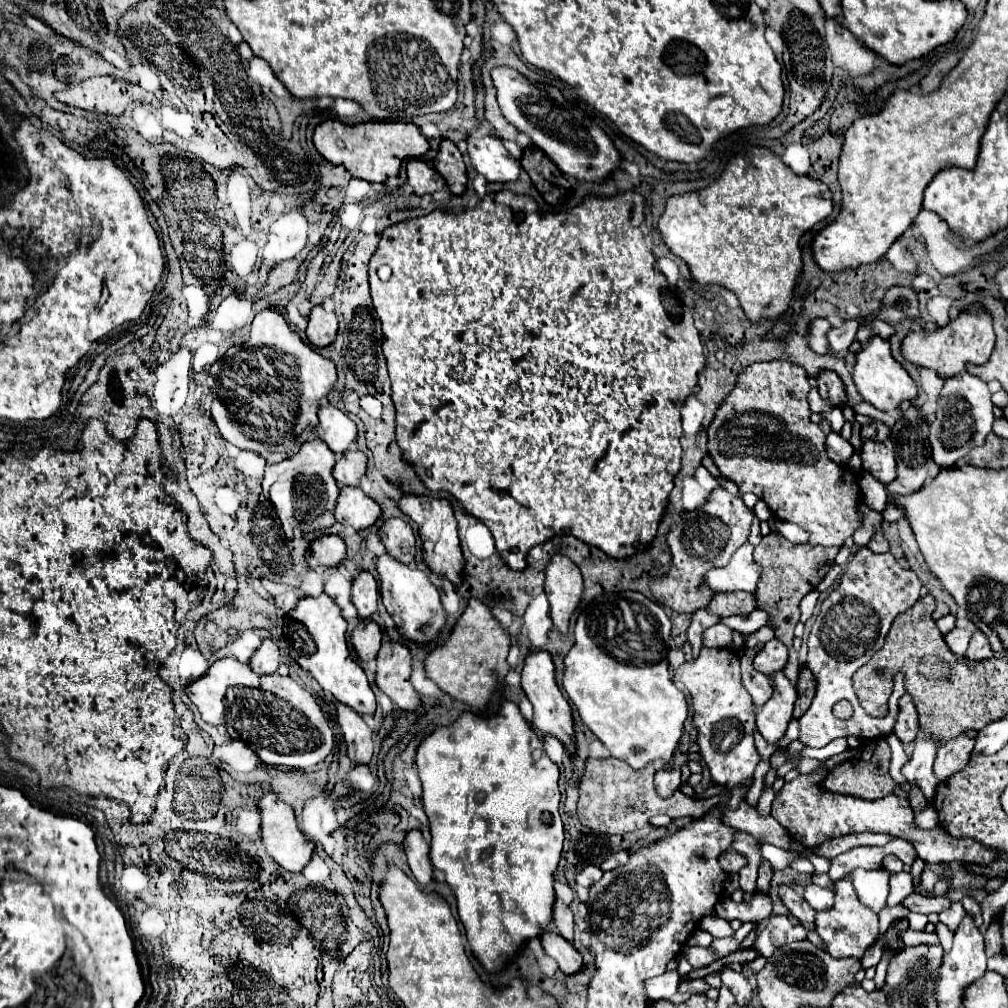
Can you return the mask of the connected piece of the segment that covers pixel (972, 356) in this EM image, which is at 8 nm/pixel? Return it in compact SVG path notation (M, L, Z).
M971 307L961 313L955 321L947 323L943 329L935 329L931 333L915 331L903 341L903 355L915 365L935 369L941 377L953 377L965 369L965 363L985 363L991 357L995 345L993 321L991 315L981 307Z

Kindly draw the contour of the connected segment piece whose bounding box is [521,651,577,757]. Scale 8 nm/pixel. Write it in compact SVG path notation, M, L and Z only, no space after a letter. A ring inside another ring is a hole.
M539 651L539 653L529 655L525 659L525 665L523 665L523 671L521 671L521 685L523 685L523 691L525 691L527 699L531 701L533 709L535 709L533 725L537 727L537 731L541 735L551 735L557 741L561 741L563 747L565 747L565 751L573 757L575 749L577 749L575 731L573 731L573 711L571 711L569 701L563 697L561 689L557 687L555 667L553 667L551 655L547 651Z

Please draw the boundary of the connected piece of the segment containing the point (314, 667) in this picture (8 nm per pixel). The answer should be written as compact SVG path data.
M329 595L319 597L307 597L297 603L297 607L285 617L283 627L285 639L289 643L291 657L309 671L315 681L323 687L323 691L329 691L339 703L351 707L359 715L373 715L377 701L369 687L365 671L353 661L347 647L347 621L341 617L339 607Z

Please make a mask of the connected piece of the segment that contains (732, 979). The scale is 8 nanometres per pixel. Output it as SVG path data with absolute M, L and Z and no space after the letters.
M725 967L725 969L721 971L721 981L723 981L723 983L729 987L729 991L735 995L737 1005L749 1005L749 1003L751 1003L753 991L751 991L751 985L749 985L749 981L745 979L743 973Z

